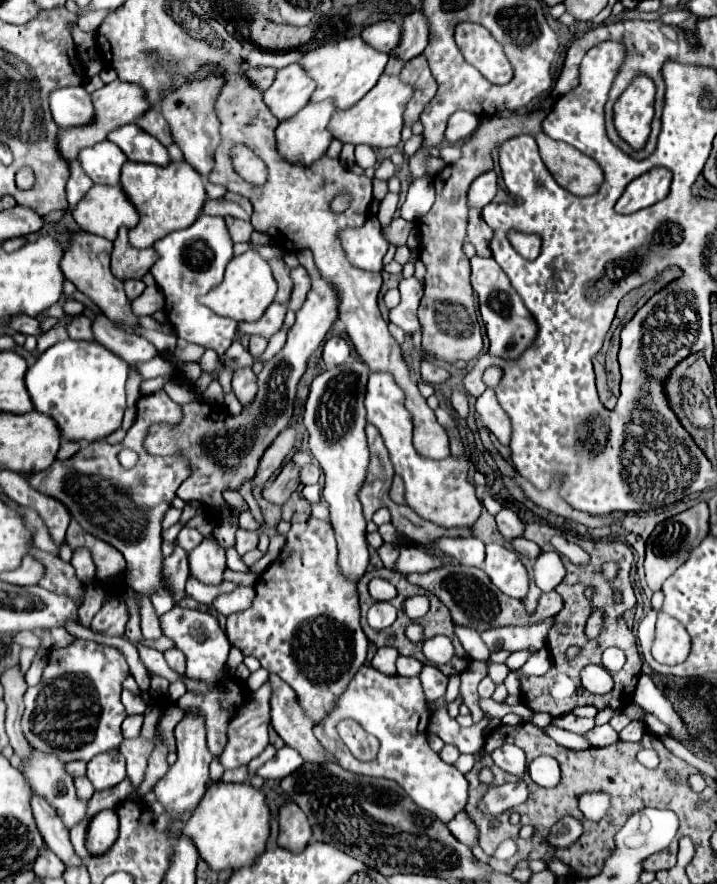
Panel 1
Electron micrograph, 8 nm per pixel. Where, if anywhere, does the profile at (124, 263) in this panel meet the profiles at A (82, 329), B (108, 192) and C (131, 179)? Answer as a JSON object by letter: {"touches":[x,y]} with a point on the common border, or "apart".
{"A":"apart","B":{"touches":[118,232]},"C":{"touches":[133,245]}}

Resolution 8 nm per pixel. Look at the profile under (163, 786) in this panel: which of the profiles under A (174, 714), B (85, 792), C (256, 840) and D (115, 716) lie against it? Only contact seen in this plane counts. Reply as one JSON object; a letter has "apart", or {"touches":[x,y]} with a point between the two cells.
{"A":{"touches":[174,728]},"B":"apart","C":{"touches":[196,806]},"D":"apart"}

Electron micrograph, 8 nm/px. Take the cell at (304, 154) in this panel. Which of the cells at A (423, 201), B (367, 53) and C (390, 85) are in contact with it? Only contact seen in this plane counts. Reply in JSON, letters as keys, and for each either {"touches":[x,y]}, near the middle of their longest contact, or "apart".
{"A":"apart","B":{"touches":[325,100]},"C":{"touches":[328,124]}}

